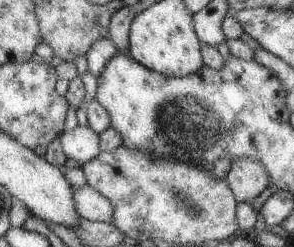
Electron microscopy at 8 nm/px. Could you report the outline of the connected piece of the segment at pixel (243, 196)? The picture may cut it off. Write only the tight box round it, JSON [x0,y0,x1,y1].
[225,157,271,204]

